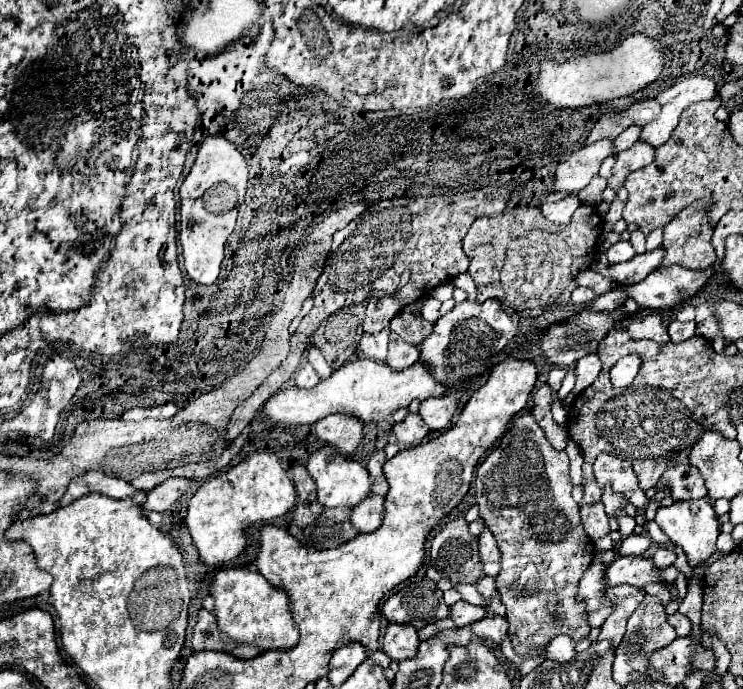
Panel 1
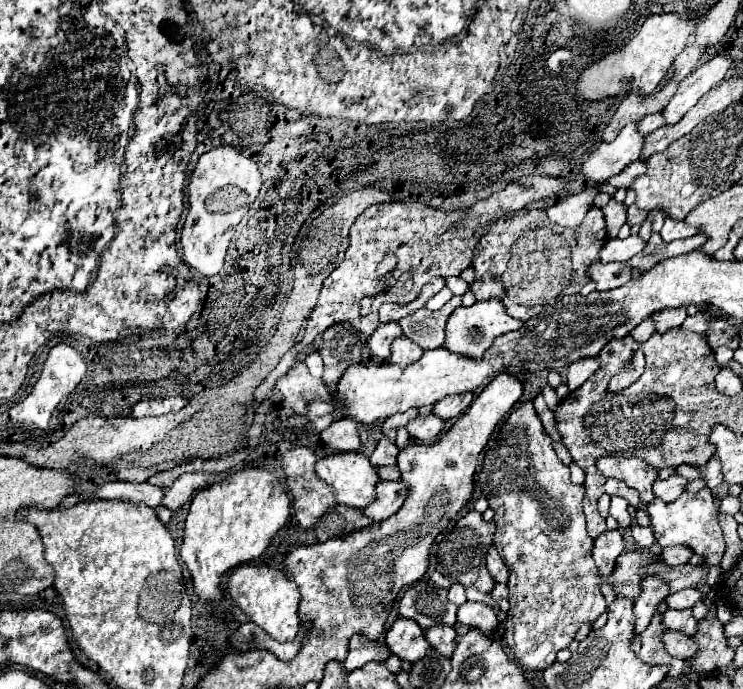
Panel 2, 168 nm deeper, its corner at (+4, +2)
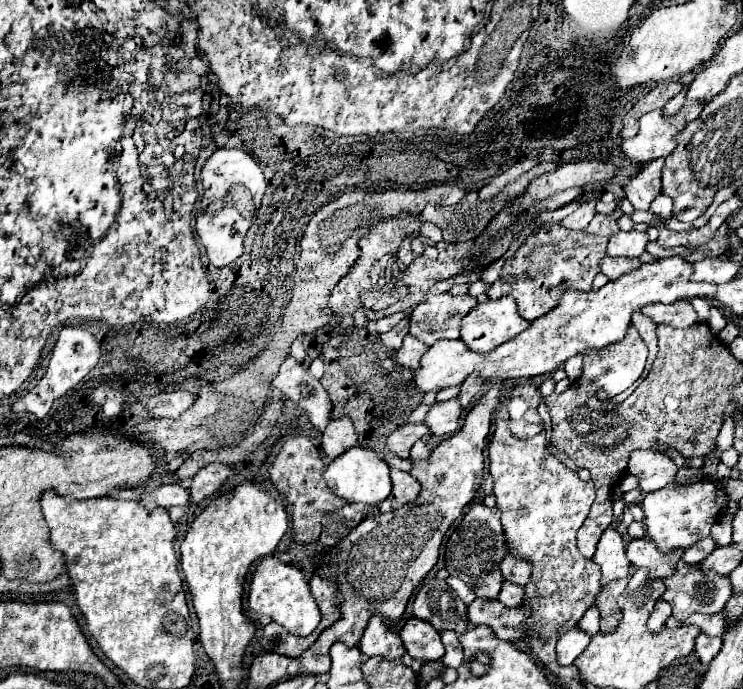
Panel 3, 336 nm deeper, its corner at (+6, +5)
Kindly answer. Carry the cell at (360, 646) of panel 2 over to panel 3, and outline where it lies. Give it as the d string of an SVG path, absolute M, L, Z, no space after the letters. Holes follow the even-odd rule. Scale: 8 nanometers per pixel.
M374 614L368 622L368 628L360 640L360 650L364 656L382 656L388 660L402 658L406 654L404 644L400 644L400 636L396 630L390 630L390 626L384 622L380 614Z

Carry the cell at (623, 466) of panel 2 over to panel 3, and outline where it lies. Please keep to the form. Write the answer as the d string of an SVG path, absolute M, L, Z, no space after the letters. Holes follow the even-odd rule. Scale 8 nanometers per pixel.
M636 450L630 456L628 472L640 480L642 492L656 492L658 488L674 482L678 466L662 452Z

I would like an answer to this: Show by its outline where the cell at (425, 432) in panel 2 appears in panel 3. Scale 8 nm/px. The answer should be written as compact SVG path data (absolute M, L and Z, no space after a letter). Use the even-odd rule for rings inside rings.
M452 398L452 400L446 400L446 402L436 402L428 416L426 416L426 424L430 426L432 434L438 434L438 436L450 436L454 434L460 426L458 426L458 420L462 416L462 406L458 402L458 398Z

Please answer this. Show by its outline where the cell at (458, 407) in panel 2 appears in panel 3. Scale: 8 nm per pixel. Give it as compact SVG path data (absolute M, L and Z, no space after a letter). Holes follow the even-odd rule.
M472 374L472 376L468 376L468 378L464 380L464 384L462 384L462 390L460 390L460 394L458 394L458 400L460 400L462 408L468 408L468 406L472 406L474 398L480 394L482 386L484 386L484 378L482 378L482 376L476 376L476 374Z

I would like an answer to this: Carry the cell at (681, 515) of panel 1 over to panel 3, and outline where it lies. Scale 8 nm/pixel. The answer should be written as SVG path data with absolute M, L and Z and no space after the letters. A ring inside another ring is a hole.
M698 480L694 484L668 484L656 492L648 492L642 500L646 532L658 546L662 554L670 554L678 548L690 548L698 540L710 534L712 524L720 516L720 506L716 504L718 484L712 480Z

